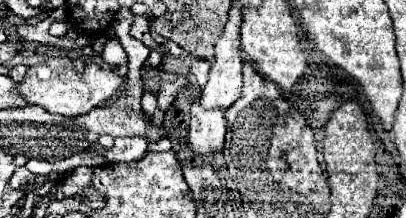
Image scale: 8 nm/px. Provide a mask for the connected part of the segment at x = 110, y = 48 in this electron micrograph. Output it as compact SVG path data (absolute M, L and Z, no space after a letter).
M110 38L106 44L104 44L104 50L102 50L102 60L106 64L126 64L128 56L124 52L124 48L120 46L120 42L116 38Z

